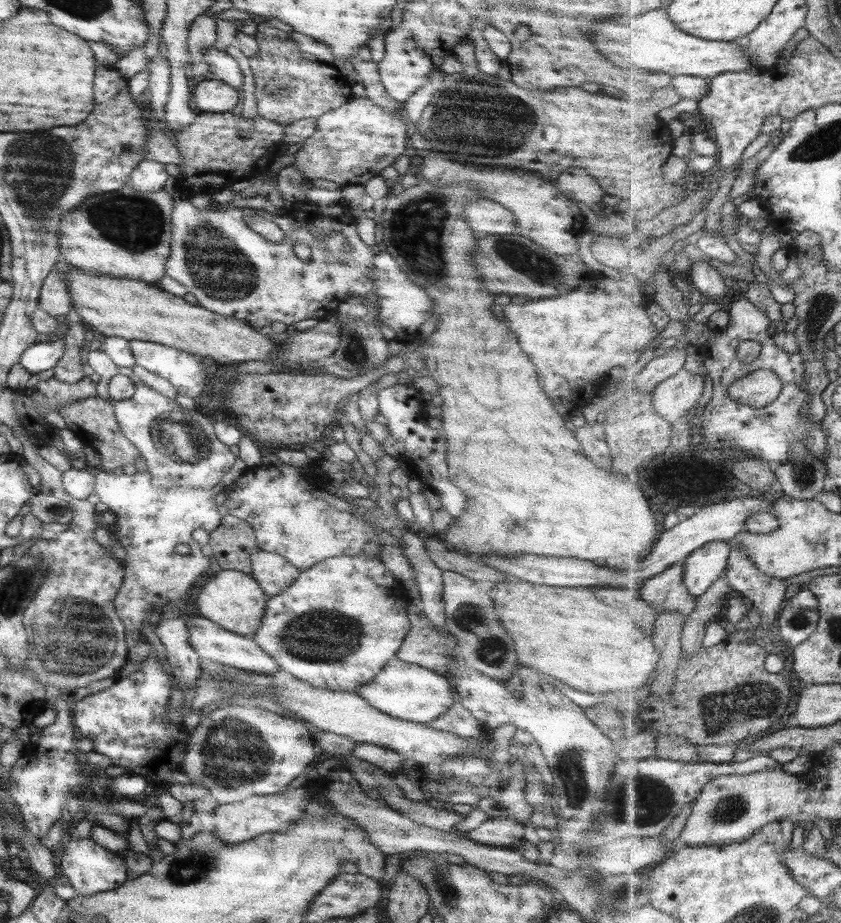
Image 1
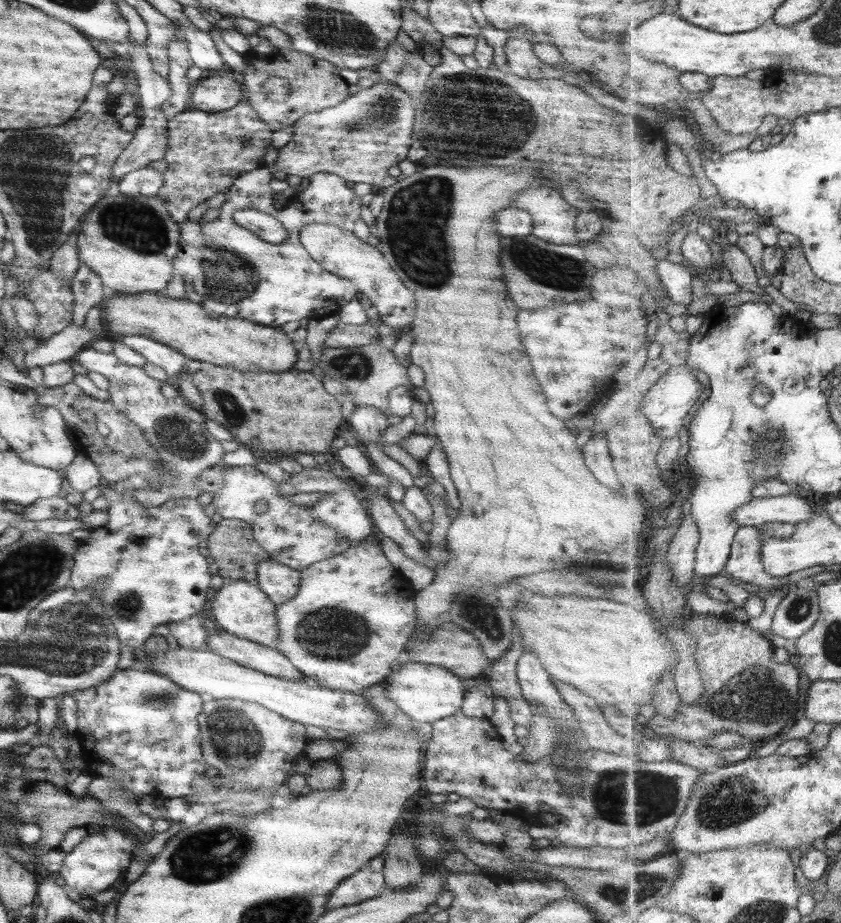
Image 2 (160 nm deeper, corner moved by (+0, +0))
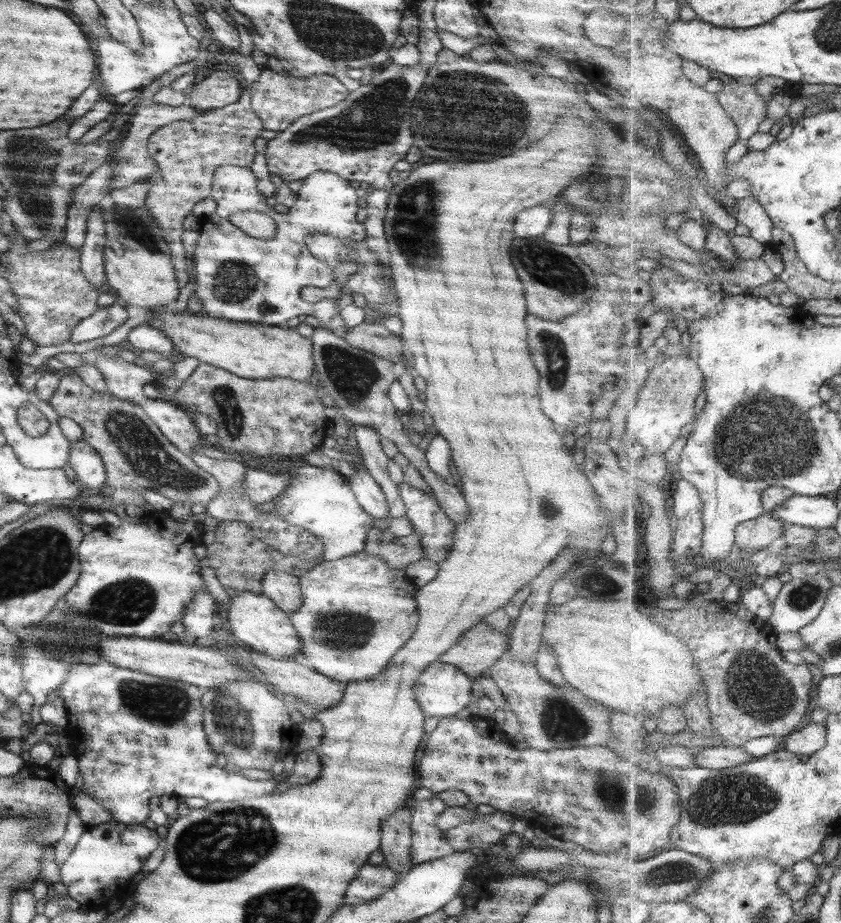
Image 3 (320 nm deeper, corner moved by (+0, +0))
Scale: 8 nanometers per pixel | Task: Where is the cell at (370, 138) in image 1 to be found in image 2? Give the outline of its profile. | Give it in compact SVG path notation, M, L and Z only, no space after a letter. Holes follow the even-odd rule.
M375 82L368 88L348 94L339 104L308 112L293 124L288 144L277 149L274 170L305 178L315 172L340 176L345 182L369 184L379 193L394 184L387 168L406 158L412 138L417 99L393 83Z

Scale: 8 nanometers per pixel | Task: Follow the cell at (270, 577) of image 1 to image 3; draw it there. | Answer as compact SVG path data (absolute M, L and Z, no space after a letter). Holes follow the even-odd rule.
M269 571L261 579L261 592L288 615L301 606L298 577L287 572Z

